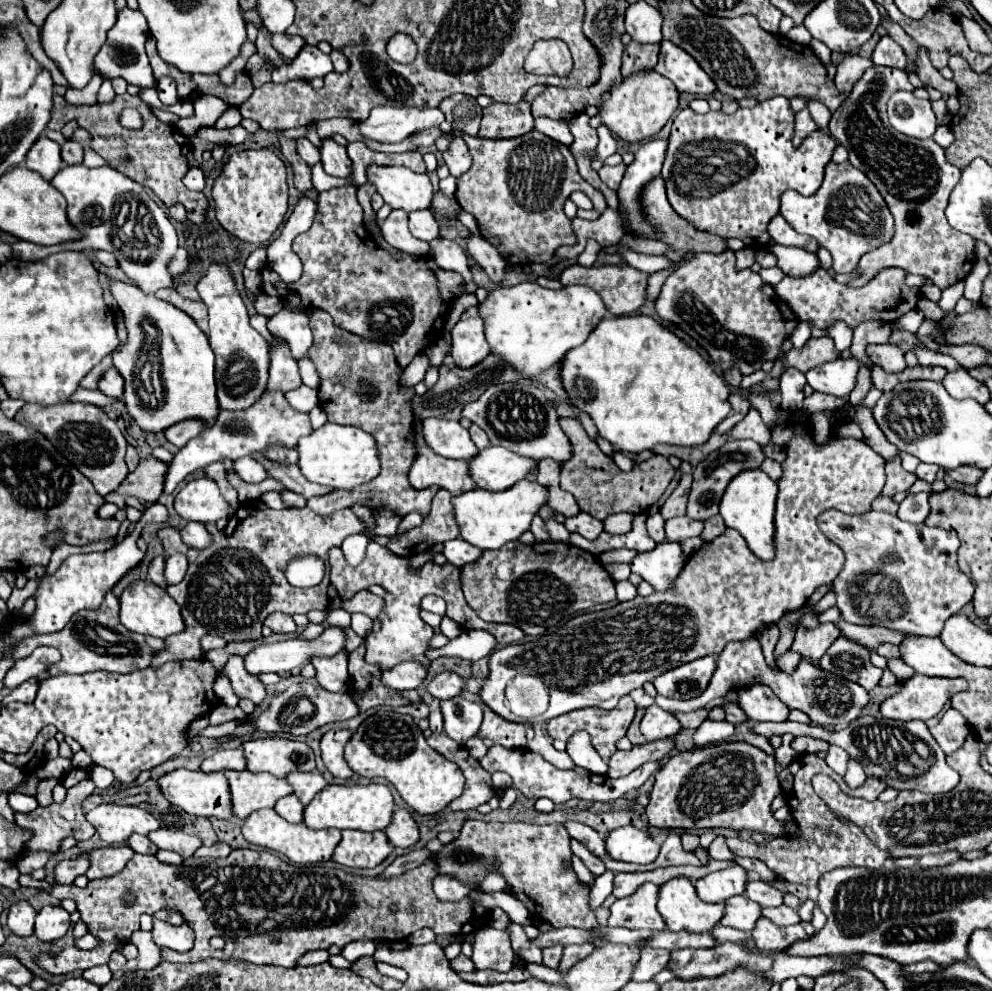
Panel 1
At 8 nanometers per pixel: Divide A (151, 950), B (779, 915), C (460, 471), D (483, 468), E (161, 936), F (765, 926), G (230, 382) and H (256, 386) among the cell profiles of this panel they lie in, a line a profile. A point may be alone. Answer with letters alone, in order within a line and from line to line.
A
B
C
D
E
F
G H

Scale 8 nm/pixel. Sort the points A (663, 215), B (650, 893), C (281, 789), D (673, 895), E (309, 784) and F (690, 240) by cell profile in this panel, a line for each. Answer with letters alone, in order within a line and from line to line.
A F
B
C
D
E

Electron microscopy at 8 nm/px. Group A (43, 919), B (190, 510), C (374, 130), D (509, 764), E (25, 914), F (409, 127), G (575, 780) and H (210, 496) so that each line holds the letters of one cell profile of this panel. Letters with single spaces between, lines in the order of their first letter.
A
B H
C F
D G
E

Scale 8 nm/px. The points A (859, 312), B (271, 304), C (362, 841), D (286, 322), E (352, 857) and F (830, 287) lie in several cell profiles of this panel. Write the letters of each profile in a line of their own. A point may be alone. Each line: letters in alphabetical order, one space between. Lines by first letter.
A F
B
C E
D

